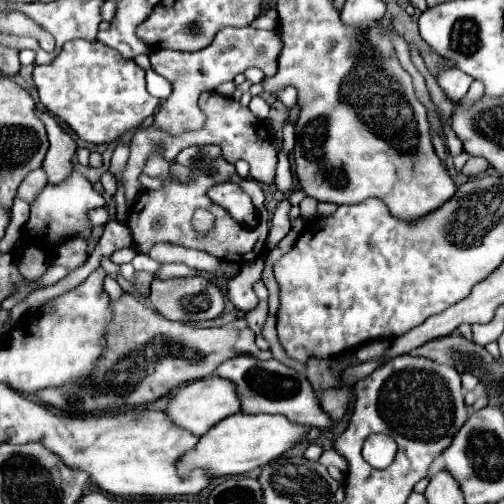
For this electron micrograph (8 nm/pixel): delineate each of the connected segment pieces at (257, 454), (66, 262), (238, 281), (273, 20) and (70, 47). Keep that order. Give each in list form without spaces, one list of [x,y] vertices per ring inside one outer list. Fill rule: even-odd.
[[[234,414],[224,418],[224,422],[212,426],[208,434],[200,438],[196,450],[188,452],[184,460],[180,460],[180,474],[188,474],[192,468],[210,470],[214,476],[236,476],[252,472],[254,468],[266,466],[274,458],[282,456],[290,448],[298,446],[306,434],[308,426],[294,424],[280,414]]]
[[[73,238],[67,241],[56,250],[52,264],[60,264],[68,270],[74,270],[74,268],[82,266],[88,258],[87,241],[84,238]]]
[[[254,260],[254,262],[244,264],[240,274],[236,274],[234,278],[226,282],[226,294],[238,310],[250,312],[252,308],[256,308],[258,296],[254,294],[252,286],[256,280],[260,280],[262,270],[264,270],[264,260]]]
[[[270,8],[262,13],[250,26],[256,29],[273,30],[278,23],[278,13],[274,8]]]
[[[78,38],[66,42],[60,56],[52,64],[36,66],[32,76],[46,110],[62,118],[90,144],[106,144],[122,138],[126,132],[142,126],[160,106],[160,98],[150,96],[146,90],[144,70],[98,40]]]

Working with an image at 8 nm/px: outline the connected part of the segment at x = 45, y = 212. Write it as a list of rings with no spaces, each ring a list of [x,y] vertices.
[[[72,172],[72,176],[56,186],[46,186],[36,202],[32,204],[32,214],[28,220],[28,228],[34,228],[36,232],[50,232],[50,244],[56,248],[60,242],[72,236],[90,236],[90,226],[86,220],[86,212],[92,208],[104,206],[104,198],[100,192],[94,190],[94,186],[78,172]]]

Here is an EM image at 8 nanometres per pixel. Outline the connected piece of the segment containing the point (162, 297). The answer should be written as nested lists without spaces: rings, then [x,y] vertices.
[[[154,278],[150,302],[164,318],[182,320],[182,322],[212,320],[212,318],[218,318],[224,310],[222,290],[204,278],[166,278],[166,280]]]

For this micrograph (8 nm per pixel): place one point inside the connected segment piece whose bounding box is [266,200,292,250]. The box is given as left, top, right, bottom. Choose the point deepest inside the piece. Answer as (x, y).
(280, 223)

